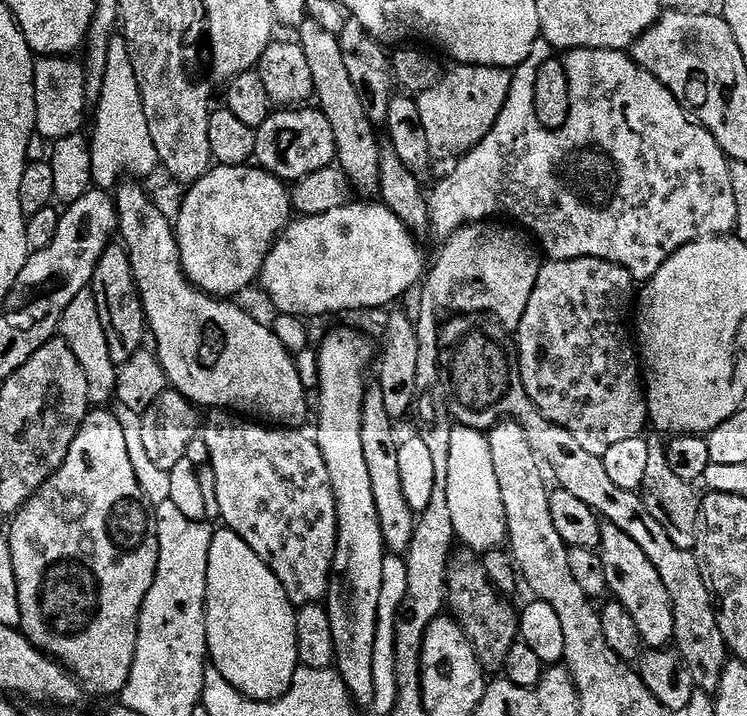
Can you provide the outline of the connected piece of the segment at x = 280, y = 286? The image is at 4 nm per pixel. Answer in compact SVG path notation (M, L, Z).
M349 202L326 214L300 216L293 219L277 235L272 249L264 260L258 277L264 283L275 310L281 316L328 316L331 312L356 312L359 308L384 308L392 304L403 292L421 283L426 272L424 252L417 237L382 202Z

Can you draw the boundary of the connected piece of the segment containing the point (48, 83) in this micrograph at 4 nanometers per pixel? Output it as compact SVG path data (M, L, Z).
M67 55L41 56L36 60L36 65L34 66L34 90L36 91L35 131L39 134L32 135L30 142L26 146L29 164L43 164L49 159L49 142L61 139L66 135L74 135L81 131L80 111L86 107L84 98L84 69L77 61L75 64L72 60L75 59L69 58Z

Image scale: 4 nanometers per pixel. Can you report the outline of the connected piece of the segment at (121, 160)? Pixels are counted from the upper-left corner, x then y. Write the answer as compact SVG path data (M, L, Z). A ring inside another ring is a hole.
M113 38L110 42L110 62L106 62L103 104L104 149L101 152L91 153L93 181L99 182L104 172L133 172L136 175L133 177L136 178L150 175L155 168L158 168L160 159L158 150L154 150L154 138L150 138L142 106L142 94L138 78L134 74L134 62L128 53L128 45L120 38Z

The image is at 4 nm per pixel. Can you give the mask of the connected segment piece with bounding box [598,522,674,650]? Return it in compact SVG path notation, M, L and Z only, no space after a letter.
M607 522L600 525L600 561L602 570L606 570L606 586L611 599L626 610L626 614L634 622L640 635L641 645L652 650L664 650L674 640L674 610L670 602L670 594L666 594L666 586L662 586L662 578L658 570L654 570L654 562L646 558L646 553L634 538L622 534L618 526Z

